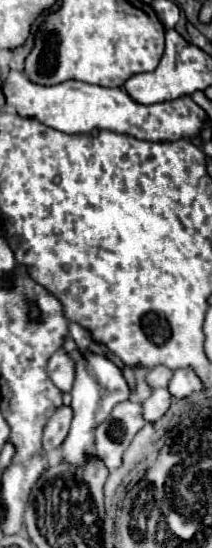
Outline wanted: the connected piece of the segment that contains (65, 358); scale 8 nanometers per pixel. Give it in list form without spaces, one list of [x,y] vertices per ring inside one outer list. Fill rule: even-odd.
[[[57,349],[49,361],[47,361],[47,375],[49,379],[65,393],[71,391],[73,387],[73,377],[75,377],[75,369],[73,369],[73,361],[69,357],[67,351]]]

